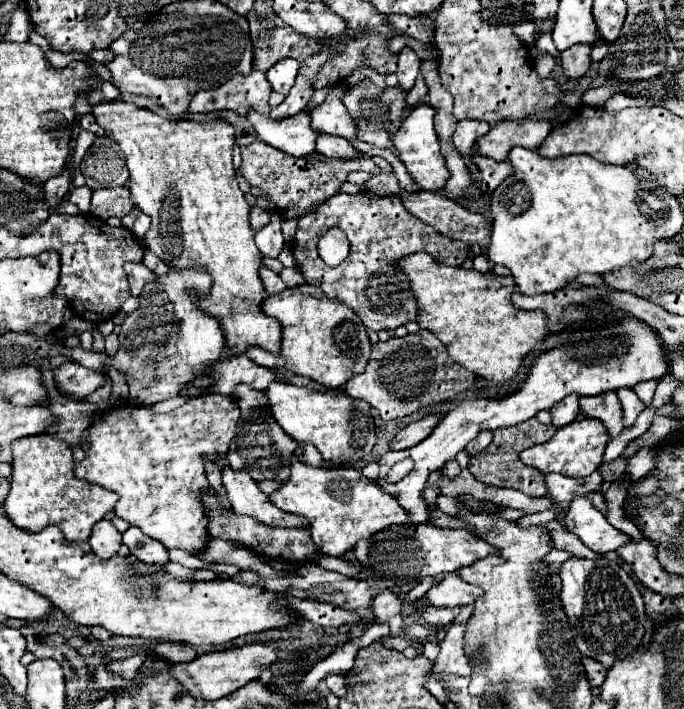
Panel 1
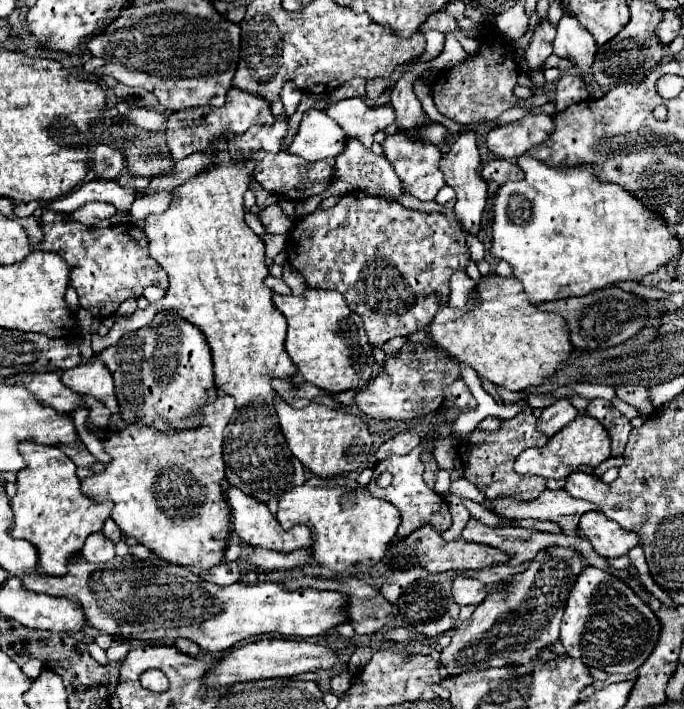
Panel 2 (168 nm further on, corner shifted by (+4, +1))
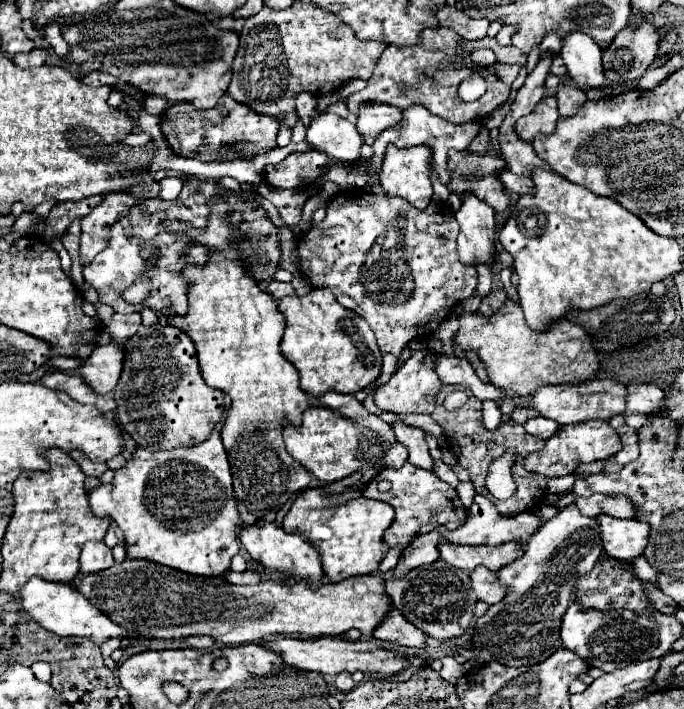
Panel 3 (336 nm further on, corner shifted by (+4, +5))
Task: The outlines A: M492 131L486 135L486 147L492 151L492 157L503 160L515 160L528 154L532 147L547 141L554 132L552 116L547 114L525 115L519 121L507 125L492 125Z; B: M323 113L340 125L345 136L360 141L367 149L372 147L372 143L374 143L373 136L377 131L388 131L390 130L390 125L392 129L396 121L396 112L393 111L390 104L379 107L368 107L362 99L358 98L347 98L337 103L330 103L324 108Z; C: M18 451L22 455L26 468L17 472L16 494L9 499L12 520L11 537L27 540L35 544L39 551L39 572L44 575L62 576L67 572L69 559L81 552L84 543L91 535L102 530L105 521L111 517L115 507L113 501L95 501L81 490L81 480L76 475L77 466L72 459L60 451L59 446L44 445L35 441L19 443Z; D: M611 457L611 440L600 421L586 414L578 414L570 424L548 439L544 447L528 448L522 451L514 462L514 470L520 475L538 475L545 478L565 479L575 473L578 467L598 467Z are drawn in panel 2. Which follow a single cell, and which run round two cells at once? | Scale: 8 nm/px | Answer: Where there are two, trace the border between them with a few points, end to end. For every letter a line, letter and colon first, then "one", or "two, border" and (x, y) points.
A: one
B: one
C: one
D: one

